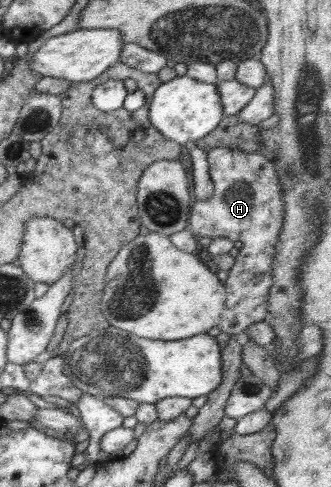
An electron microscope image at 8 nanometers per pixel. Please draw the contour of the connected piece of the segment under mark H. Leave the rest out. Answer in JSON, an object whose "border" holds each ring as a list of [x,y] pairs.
{"border":[[[214,147],[206,152],[209,173],[214,182],[214,195],[206,201],[192,203],[188,229],[197,237],[215,238],[222,236],[232,241],[240,241],[242,247],[235,256],[234,265],[228,271],[224,284],[226,300],[220,313],[218,327],[222,333],[242,337],[244,331],[252,324],[264,322],[267,316],[268,293],[272,287],[272,262],[276,254],[276,242],[280,228],[284,224],[284,201],[282,185],[275,171],[274,161],[261,153],[250,153],[228,147]]]}

